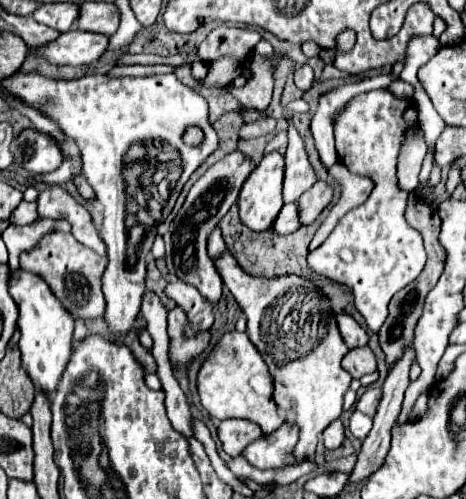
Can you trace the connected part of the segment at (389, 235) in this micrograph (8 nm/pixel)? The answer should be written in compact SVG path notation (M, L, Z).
M384 89L362 93L348 101L346 111L334 123L338 159L352 173L370 177L374 181L374 189L372 189L370 197L366 199L366 203L362 203L362 207L356 207L350 213L346 213L340 219L340 223L336 225L336 229L330 233L330 237L316 251L312 251L308 255L308 263L310 263L312 271L326 275L332 281L342 283L352 289L354 299L356 299L356 309L362 313L362 317L366 319L368 327L374 333L378 333L378 329L386 321L388 303L394 297L394 293L398 293L408 283L412 283L420 275L420 271L426 263L426 250L422 245L422 235L416 229L412 229L404 219L408 193L398 187L398 179L396 179L396 159L400 153L400 145L402 145L406 133L418 125L416 115L418 113L416 113L416 107L412 101L398 101L392 93L388 93Z

